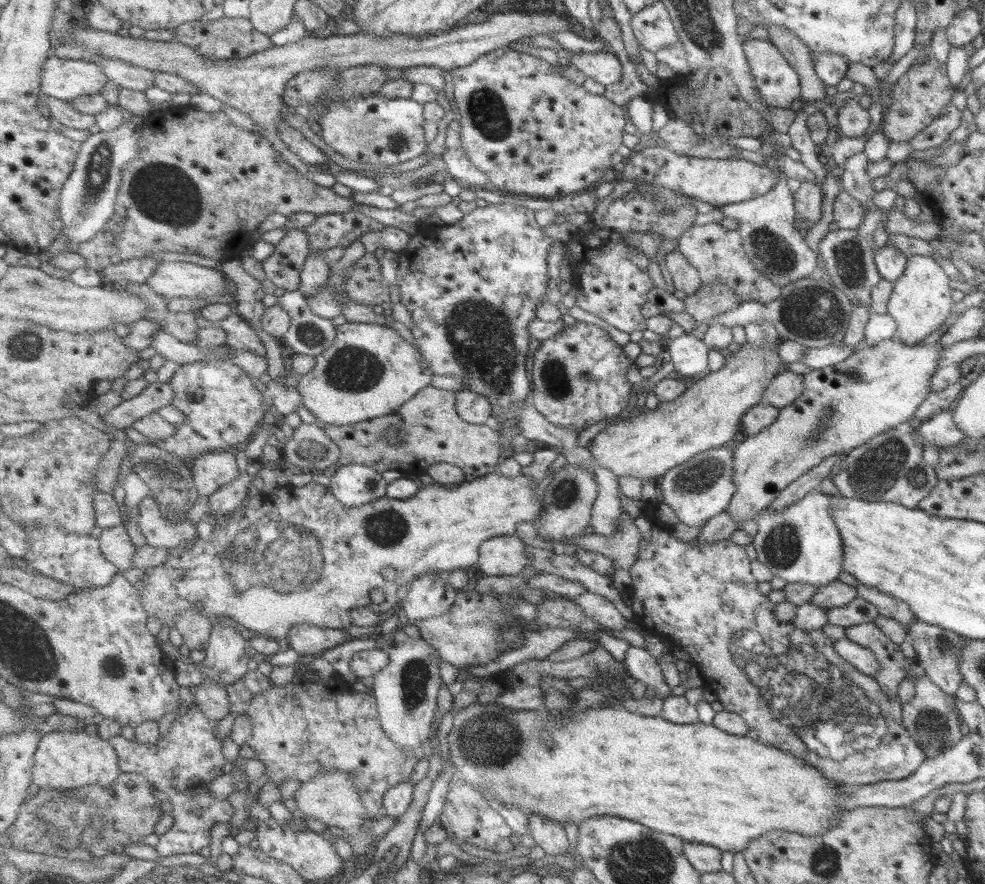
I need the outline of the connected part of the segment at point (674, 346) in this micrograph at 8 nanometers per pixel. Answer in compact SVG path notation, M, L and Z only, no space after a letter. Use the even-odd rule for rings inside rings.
M685 333L670 341L665 350L676 368L675 374L681 374L689 379L696 379L710 372L708 368L709 348L702 339Z

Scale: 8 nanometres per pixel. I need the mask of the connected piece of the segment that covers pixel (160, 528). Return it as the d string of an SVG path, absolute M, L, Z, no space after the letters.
M153 497L146 498L140 510L142 516L137 520L138 525L146 536L148 544L156 548L175 549L186 540L193 541L199 536L197 524L190 520L174 524L173 518L162 514L158 502Z

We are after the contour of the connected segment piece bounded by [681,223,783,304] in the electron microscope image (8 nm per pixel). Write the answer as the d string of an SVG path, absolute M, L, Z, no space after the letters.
M720 223L692 226L682 238L681 249L692 266L700 273L702 285L726 283L741 298L741 302L760 301L768 304L781 295L783 287L772 283L750 264L742 248L742 237L738 229L728 230Z

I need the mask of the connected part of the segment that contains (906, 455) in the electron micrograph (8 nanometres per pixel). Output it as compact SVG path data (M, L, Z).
M912 427L892 428L867 440L863 445L853 447L847 453L843 466L849 472L849 483L857 498L868 502L897 502L908 508L917 508L918 503L926 498L938 482L935 468L926 464L922 458L922 447L912 437Z

